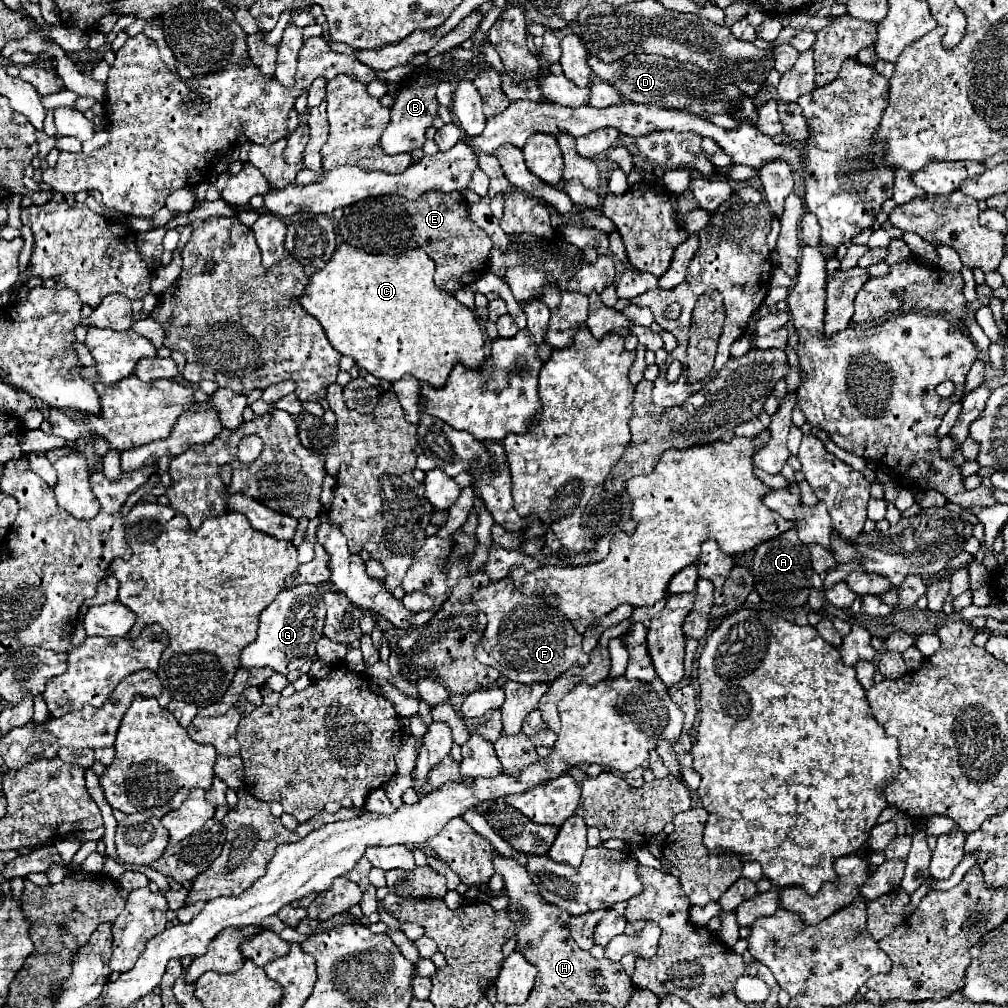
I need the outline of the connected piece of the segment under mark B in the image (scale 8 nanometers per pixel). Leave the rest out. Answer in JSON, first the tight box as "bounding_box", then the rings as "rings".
{"bounding_box":[379,62,457,156],"rings":[[[447,62],[439,70],[431,70],[429,66],[419,66],[419,74],[417,74],[417,70],[413,74],[409,74],[401,82],[401,90],[395,96],[395,102],[391,106],[391,122],[379,138],[379,148],[385,154],[391,154],[391,156],[423,148],[423,144],[427,140],[425,130],[429,126],[433,126],[433,120],[439,116],[437,114],[439,102],[437,102],[437,96],[435,96],[437,84],[443,82],[443,80],[455,80],[455,78],[457,78],[457,72],[453,68],[449,68]]]}

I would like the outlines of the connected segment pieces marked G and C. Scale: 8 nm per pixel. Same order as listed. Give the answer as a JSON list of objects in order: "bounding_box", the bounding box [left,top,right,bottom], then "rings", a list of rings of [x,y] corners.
[{"bounding_box":[239,584,325,674],"rings":[[[303,584],[295,588],[285,588],[263,612],[259,618],[257,638],[241,652],[239,668],[271,668],[273,672],[287,674],[299,670],[307,660],[315,658],[317,640],[323,636],[325,606],[321,600],[319,586]]]},{"bounding_box":[297,244,485,388],"rings":[[[341,244],[325,268],[311,276],[297,302],[319,320],[337,352],[351,356],[357,366],[365,368],[375,378],[393,382],[411,374],[433,388],[441,388],[457,362],[471,368],[479,368],[485,362],[485,340],[475,312],[457,302],[445,290],[439,290],[433,282],[433,274],[433,260],[419,248],[407,250],[407,254],[401,256],[385,256],[367,254],[359,248],[351,248],[349,244]]]}]

